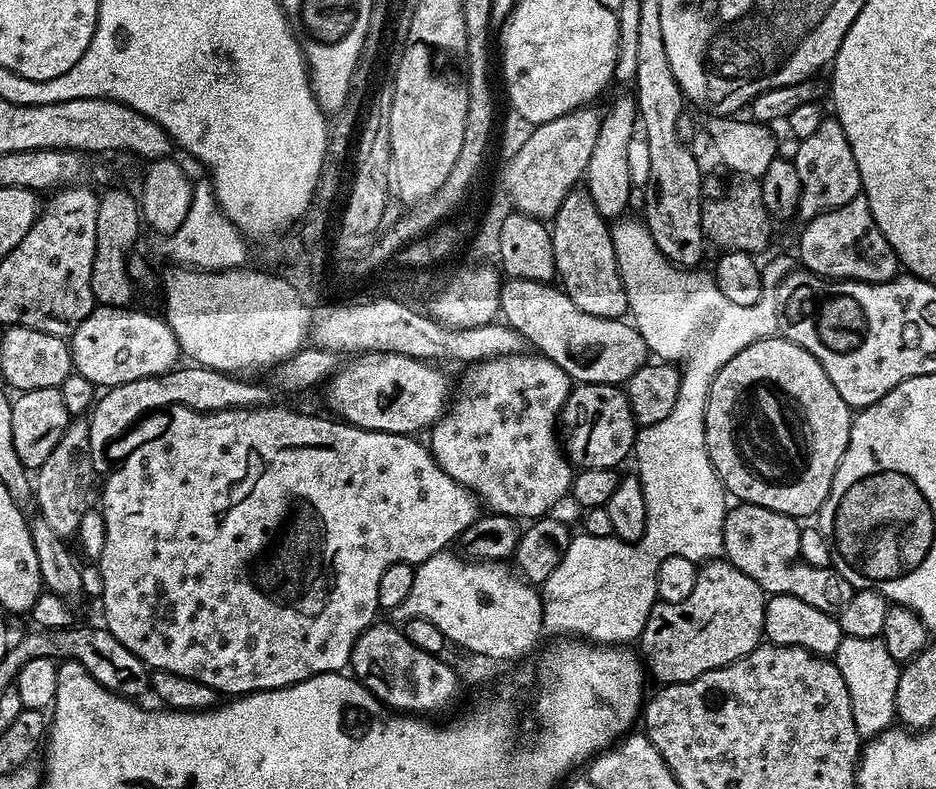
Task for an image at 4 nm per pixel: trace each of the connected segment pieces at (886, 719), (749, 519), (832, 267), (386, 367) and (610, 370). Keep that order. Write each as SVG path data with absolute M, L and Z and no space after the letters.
M843 635L832 658L850 693L851 712L861 739L869 740L887 731L896 718L896 694L901 667L899 661L890 657L884 640L881 637L872 639Z
M737 503L735 506L729 507L724 519L723 555L735 568L742 570L742 574L754 578L754 582L758 582L758 586L765 594L802 598L802 602L806 602L818 610L839 614L846 606L846 602L850 602L854 591L853 586L850 582L846 582L846 578L842 578L842 574L838 574L835 568L810 566L810 562L806 562L802 558L800 529L801 525L791 516L774 510L766 510L757 504Z
M863 194L842 206L831 208L829 212L821 212L820 215L811 217L805 224L808 225L800 232L798 260L814 275L826 276L830 280L857 280L867 284L881 284L887 280L893 280L898 275L898 261L894 250L890 242L886 242L882 230L878 230L874 222L874 214L870 214L870 202Z
M365 352L349 360L345 368L337 367L326 384L333 417L355 428L416 434L419 428L427 429L444 415L450 388L448 392L448 380L435 363L382 352Z
M505 279L500 286L499 315L504 324L516 330L532 348L536 347L533 349L539 355L554 362L576 384L620 386L642 367L642 337L631 323L586 314L574 306L563 288L551 283Z

